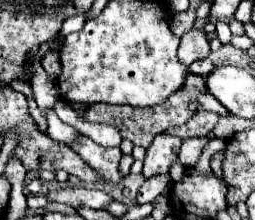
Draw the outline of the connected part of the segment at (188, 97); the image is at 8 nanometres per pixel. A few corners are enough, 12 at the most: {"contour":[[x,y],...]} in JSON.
{"contour":[[204,77],[184,87],[156,107],[92,105],[82,119],[106,123],[122,139],[148,147],[166,129],[186,123]]}

